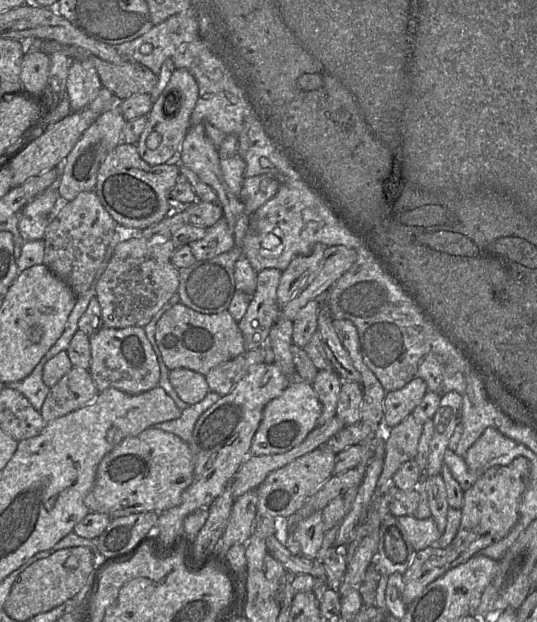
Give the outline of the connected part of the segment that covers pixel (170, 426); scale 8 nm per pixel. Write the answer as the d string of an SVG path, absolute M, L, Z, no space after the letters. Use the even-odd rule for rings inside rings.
M209 391L200 402L189 405L187 408L183 409L177 419L154 424L151 428L157 428L172 433L189 444L198 418L212 406L219 397L217 393Z

